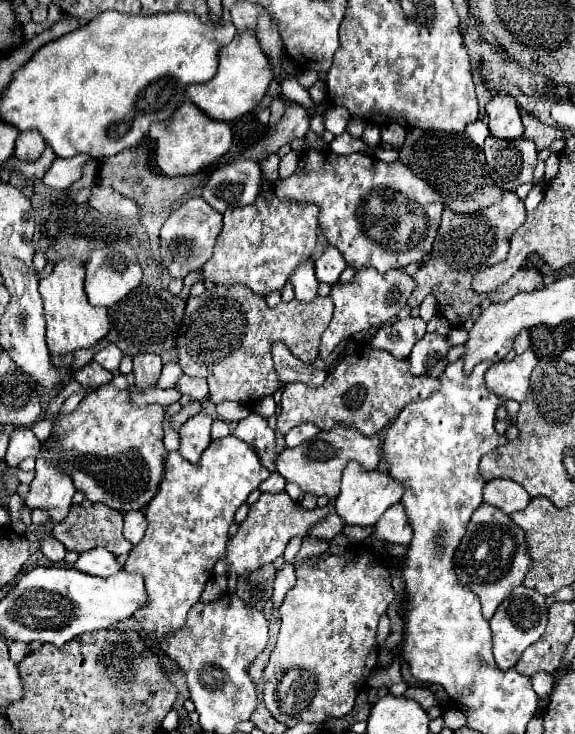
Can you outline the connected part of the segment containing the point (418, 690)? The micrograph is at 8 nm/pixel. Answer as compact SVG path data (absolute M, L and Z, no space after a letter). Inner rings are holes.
M410 687L410 689L404 693L404 697L418 701L418 703L422 705L422 709L426 709L426 711L428 711L430 707L434 707L434 705L436 705L434 695L432 695L426 687Z

